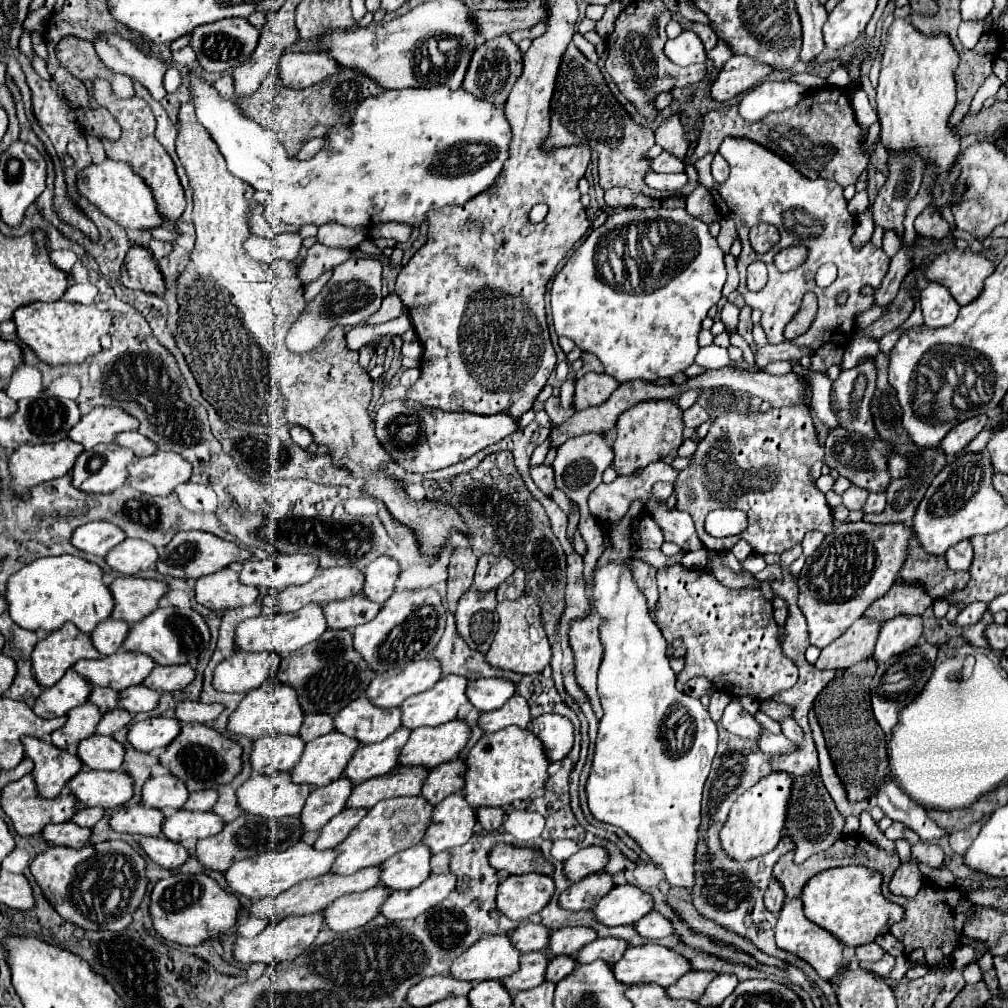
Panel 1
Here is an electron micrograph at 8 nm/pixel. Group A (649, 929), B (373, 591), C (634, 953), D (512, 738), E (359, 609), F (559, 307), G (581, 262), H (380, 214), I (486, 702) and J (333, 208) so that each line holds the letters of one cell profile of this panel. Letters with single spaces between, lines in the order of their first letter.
A
B
C
D
E
F G
H J
I

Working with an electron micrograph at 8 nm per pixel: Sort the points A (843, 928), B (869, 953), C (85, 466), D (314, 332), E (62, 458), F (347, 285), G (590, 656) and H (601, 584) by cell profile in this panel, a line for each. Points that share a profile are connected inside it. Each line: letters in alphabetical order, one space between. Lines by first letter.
A
B
C
D F
E
G
H

